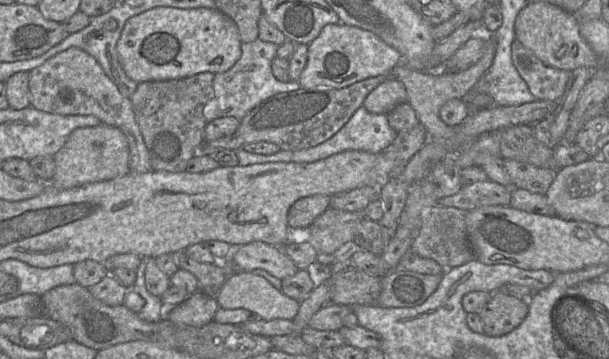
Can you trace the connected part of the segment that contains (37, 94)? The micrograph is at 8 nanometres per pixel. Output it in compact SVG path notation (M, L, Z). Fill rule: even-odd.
M71 47L49 58L29 73L32 107L52 114L93 115L101 123L120 129L129 145L129 173L145 173L152 170L149 153L130 98L121 94L94 57L80 48Z

